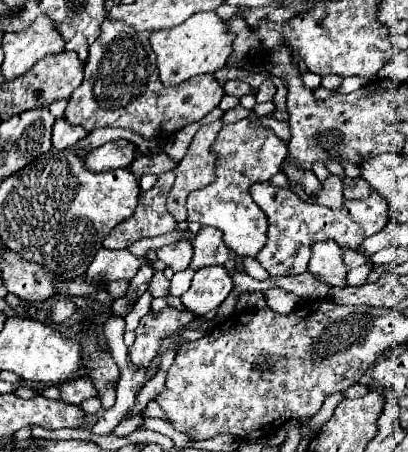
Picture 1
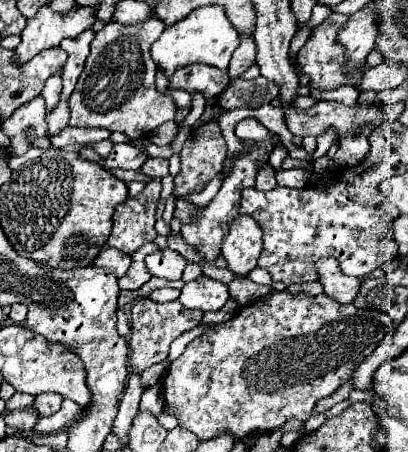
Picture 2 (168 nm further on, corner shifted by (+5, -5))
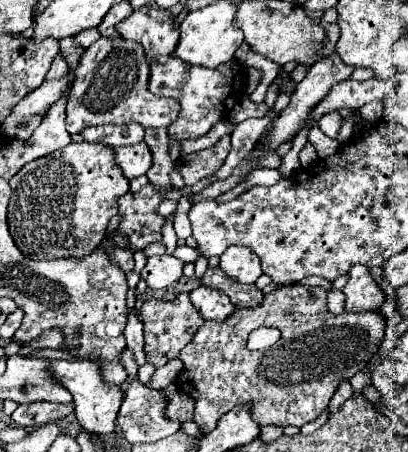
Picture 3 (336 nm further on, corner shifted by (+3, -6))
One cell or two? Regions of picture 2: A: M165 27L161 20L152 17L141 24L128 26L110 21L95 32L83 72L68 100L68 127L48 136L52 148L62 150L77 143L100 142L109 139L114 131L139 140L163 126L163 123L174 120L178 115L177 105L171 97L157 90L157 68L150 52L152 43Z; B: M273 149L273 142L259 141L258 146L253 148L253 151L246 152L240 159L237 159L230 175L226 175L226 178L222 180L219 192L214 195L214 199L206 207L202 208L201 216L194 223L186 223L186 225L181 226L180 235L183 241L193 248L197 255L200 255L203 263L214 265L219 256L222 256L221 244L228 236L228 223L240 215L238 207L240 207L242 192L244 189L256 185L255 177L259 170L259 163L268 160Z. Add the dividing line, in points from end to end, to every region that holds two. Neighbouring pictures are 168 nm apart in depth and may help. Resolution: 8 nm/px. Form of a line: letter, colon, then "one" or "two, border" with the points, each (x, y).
A: two, border (68, 126), (98, 127), (110, 132)
B: one

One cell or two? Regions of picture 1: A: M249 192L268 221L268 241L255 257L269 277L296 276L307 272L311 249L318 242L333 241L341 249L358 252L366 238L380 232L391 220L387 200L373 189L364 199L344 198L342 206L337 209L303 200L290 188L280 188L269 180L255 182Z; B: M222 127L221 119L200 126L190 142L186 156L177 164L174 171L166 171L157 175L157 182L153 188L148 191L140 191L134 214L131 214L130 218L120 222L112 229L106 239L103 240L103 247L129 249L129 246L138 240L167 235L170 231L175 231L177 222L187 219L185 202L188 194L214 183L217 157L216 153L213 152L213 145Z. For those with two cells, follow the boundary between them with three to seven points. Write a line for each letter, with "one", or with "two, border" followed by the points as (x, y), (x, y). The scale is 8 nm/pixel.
A: one
B: two, border (173, 171), (174, 180), (167, 192), (165, 208), (177, 221)

